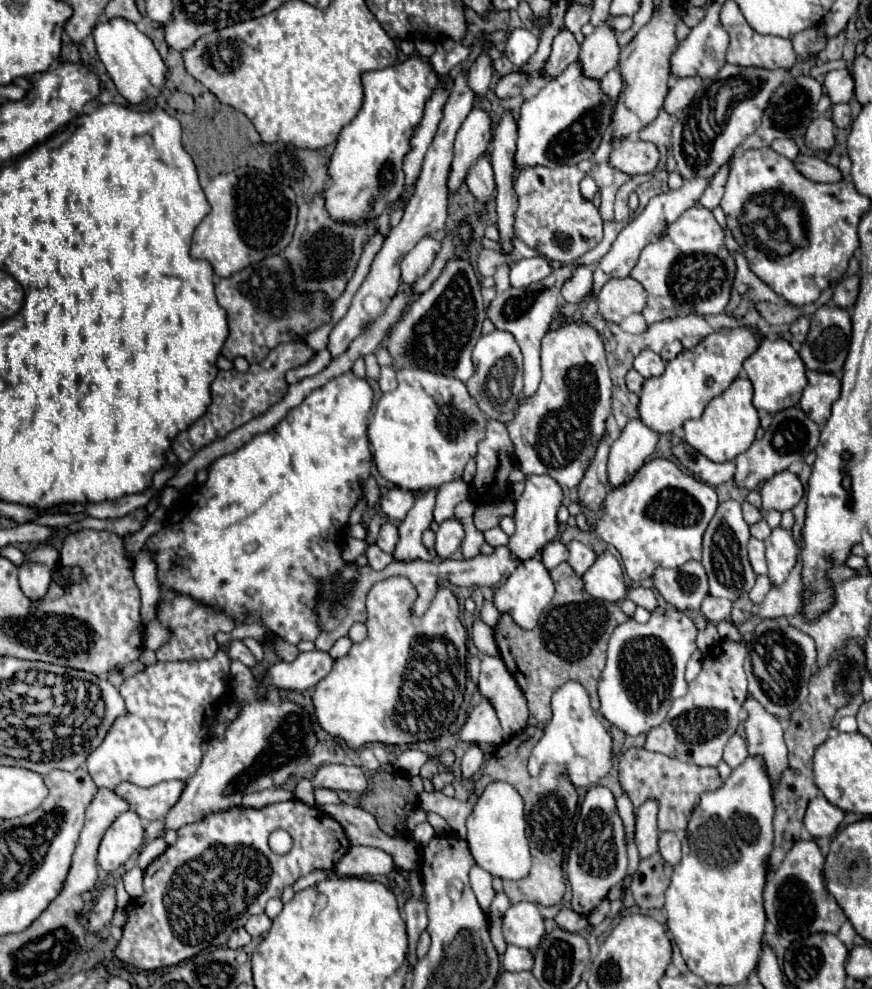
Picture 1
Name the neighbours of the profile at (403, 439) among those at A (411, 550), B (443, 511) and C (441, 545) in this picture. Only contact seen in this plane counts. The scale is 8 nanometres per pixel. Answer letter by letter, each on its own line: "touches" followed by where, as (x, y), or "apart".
A: touches (428, 487)
B: touches (449, 481)
C: apart

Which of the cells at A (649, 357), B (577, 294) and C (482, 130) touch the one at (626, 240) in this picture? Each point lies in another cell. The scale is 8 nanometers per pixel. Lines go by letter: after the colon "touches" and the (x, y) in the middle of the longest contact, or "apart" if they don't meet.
A: apart
B: touches (593, 280)
C: apart

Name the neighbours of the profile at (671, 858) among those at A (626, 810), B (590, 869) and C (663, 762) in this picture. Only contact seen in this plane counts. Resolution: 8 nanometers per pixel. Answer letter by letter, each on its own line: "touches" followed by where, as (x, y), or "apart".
A: apart
B: apart
C: touches (670, 831)

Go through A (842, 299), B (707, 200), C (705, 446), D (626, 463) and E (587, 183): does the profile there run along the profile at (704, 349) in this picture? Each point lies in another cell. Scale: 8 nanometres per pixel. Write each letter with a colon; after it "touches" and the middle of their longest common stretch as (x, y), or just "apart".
A: apart
B: apart
C: touches (709, 401)
D: touches (648, 426)
E: apart

